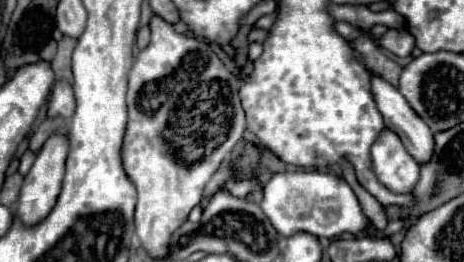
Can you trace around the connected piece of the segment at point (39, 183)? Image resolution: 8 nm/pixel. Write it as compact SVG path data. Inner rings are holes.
M53 133L41 147L41 151L35 157L35 163L31 167L31 171L27 173L27 177L23 179L23 187L19 193L19 201L17 201L17 217L25 223L25 225L35 225L39 223L43 217L47 217L47 213L53 209L59 193L61 193L61 183L65 177L65 161L67 161L67 153L69 153L69 137L61 135L61 133Z

